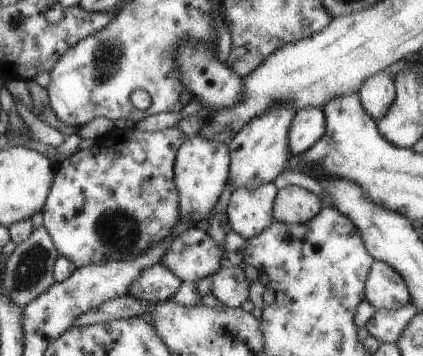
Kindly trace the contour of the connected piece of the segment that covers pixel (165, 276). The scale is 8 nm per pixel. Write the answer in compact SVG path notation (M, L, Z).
M160 261L144 268L128 286L128 294L140 301L155 303L166 300L178 290L180 280Z

